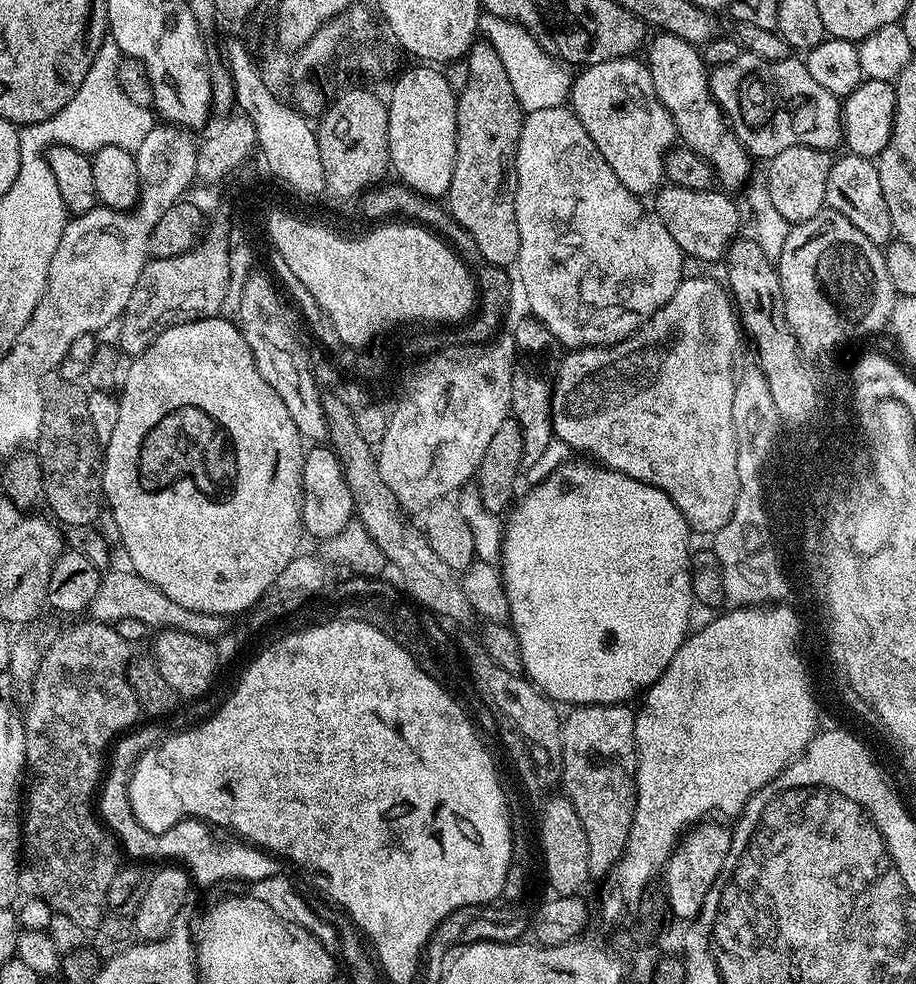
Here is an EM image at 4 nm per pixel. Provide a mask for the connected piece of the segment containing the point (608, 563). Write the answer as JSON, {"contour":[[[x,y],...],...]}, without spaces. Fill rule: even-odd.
{"contour":[[[592,462],[587,463],[562,465],[549,480],[542,481],[529,496],[521,498],[520,505],[516,504],[507,513],[509,516],[508,520],[506,518],[500,559],[504,590],[508,599],[508,620],[520,647],[523,675],[551,701],[559,702],[561,705],[568,704],[567,706],[624,704],[635,692],[640,694],[652,687],[653,682],[666,670],[666,666],[670,666],[674,654],[678,654],[689,635],[688,619],[692,616],[692,608],[694,609],[693,549],[688,548],[690,529],[678,506],[674,506],[674,502],[662,490],[621,472],[613,472],[610,468],[597,466]]]}

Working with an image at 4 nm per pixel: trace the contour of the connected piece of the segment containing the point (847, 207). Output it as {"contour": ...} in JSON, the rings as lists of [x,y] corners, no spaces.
{"contour":[[[844,154],[844,157],[833,159],[830,166],[830,178],[826,178],[827,207],[833,208],[842,218],[850,218],[870,242],[884,246],[893,239],[892,219],[886,206],[886,198],[882,194],[882,182],[878,182],[878,170],[875,163],[866,156]]]}

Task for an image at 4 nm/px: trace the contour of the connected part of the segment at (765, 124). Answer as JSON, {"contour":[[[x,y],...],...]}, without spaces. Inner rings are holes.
{"contour":[[[745,51],[738,58],[734,58],[734,62],[726,62],[726,66],[711,69],[708,88],[716,99],[716,105],[723,112],[728,127],[742,142],[749,157],[771,158],[782,154],[782,150],[790,150],[790,146],[799,144],[825,150],[841,147],[844,139],[841,101],[810,75],[803,59],[796,59],[767,60],[764,56],[755,56],[754,53]]]}

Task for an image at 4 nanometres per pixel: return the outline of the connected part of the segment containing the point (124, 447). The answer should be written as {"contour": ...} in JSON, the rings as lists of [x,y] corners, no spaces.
{"contour":[[[214,315],[206,320],[174,326],[163,332],[142,355],[129,363],[132,365],[128,373],[123,373],[122,387],[118,392],[118,423],[114,426],[114,434],[110,434],[110,442],[102,448],[102,479],[106,508],[112,511],[109,512],[110,519],[118,526],[118,540],[124,543],[124,552],[132,563],[128,563],[131,571],[151,586],[157,587],[179,606],[232,618],[234,614],[242,614],[246,606],[261,603],[265,599],[263,596],[273,591],[280,568],[284,568],[285,562],[301,551],[300,483],[306,444],[298,426],[290,418],[285,403],[258,372],[240,329],[231,319],[220,319],[219,315]]]}

